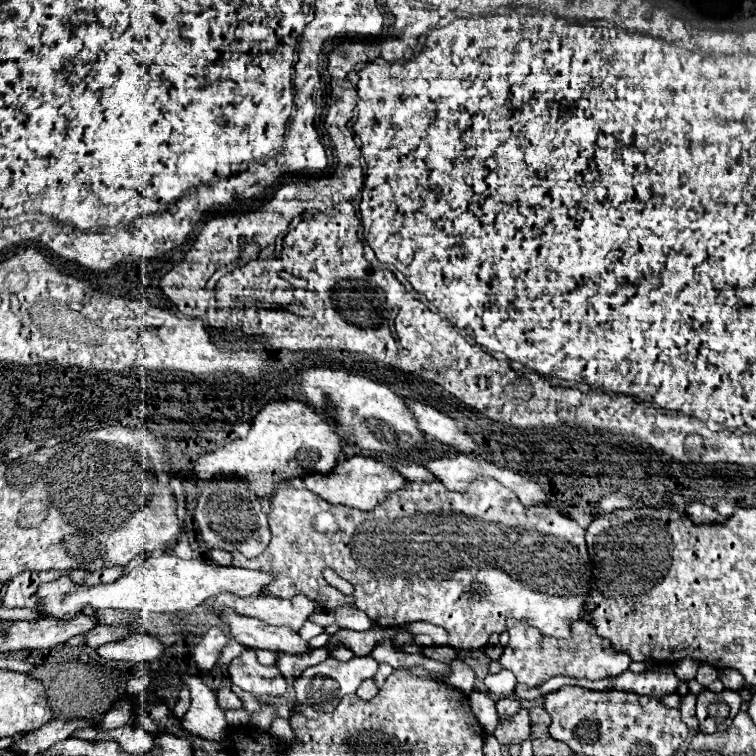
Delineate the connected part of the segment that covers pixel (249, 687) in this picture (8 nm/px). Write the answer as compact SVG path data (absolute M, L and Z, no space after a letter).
M246 650L242 656L234 658L230 662L230 678L236 686L242 690L262 696L262 698L274 698L282 696L286 690L286 680L278 672L276 666L262 666L256 660L254 650Z

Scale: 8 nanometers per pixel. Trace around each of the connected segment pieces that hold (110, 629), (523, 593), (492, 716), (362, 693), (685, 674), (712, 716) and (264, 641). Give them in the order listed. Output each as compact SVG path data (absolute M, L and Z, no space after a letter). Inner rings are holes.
M98 624L90 632L86 632L84 638L86 638L88 646L98 648L98 646L108 644L112 640L120 640L120 638L132 634L132 632L136 632L136 628L132 628L132 626L104 626L104 624Z
M492 478L486 480L476 480L470 484L470 488L466 492L450 492L446 490L440 482L434 484L418 484L418 482L410 482L404 490L392 492L380 506L376 506L370 512L360 512L354 508L344 508L344 506L334 506L334 504L326 504L320 496L308 492L308 490L296 490L288 484L278 488L280 492L276 492L270 500L270 512L268 512L268 522L270 522L270 530L272 530L272 540L266 546L266 550L248 560L242 558L240 552L232 554L232 566L240 566L240 568L256 568L256 570L266 570L266 572L274 572L274 580L268 584L268 592L274 596L296 596L296 594L306 594L312 600L316 600L320 604L322 610L334 610L338 606L344 604L356 604L360 610L364 610L368 614L368 618L382 626L382 628L400 628L412 622L430 622L436 626L442 626L448 630L450 634L450 646L456 650L474 650L474 648L482 648L486 646L488 638L492 634L502 634L506 628L506 620L516 618L522 622L528 622L530 626L538 628L540 632L544 632L546 636L556 636L556 638L568 638L570 632L570 624L576 620L584 620L588 616L586 610L586 602L588 602L588 592L592 586L592 572L590 572L590 558L588 558L588 546L584 540L584 528L580 528L572 518L568 518L566 514L550 508L550 506L532 506L532 508L524 508L518 498L508 492L508 488L504 488L502 484L498 484ZM326 568L332 568L338 576L342 576L344 580L354 584L354 594L352 596L344 596L342 592L338 592L336 588L332 588L322 572Z
M472 690L468 698L470 698L472 712L478 718L478 722L482 724L482 728L486 730L486 734L494 734L494 730L496 730L496 726L500 722L496 702L490 698L490 694L480 692L480 690Z
M374 678L364 680L364 684L360 684L360 688L356 690L356 696L362 698L362 700L372 700L376 694L378 694L378 688L376 688Z
M684 658L684 660L680 660L680 662L674 664L674 672L676 672L684 682L688 682L688 680L692 680L692 678L696 676L698 666L700 666L700 664L698 664L696 660L692 660L692 658Z
M704 690L702 694L698 694L698 702L696 702L696 716L700 722L700 732L704 734L714 734L718 730L726 730L732 724L732 716L738 714L740 710L740 694L736 694L736 698L728 698L730 694L726 694L730 690L724 690L720 694L714 694L710 690Z
M224 608L224 612L220 612L218 616L228 626L230 636L248 648L268 648L272 652L290 652L290 654L302 654L310 648L310 644L304 642L290 628L268 626L262 620L250 616L236 616L232 608Z

